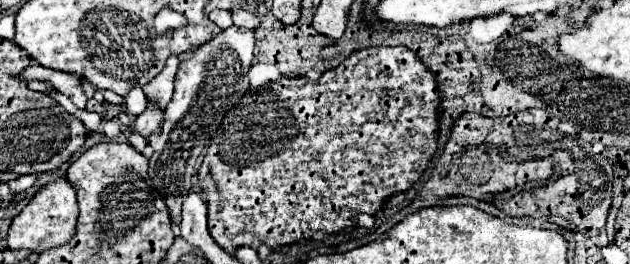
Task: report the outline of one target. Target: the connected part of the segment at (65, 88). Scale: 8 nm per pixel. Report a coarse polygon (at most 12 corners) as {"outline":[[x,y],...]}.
{"outline":[[28,66],[20,80],[50,82],[66,94],[74,106],[82,108],[86,96],[80,78],[42,66]]}

